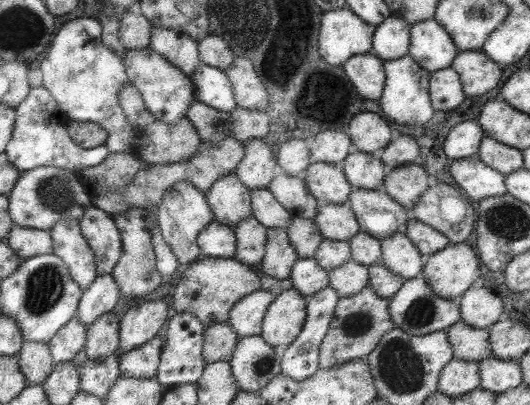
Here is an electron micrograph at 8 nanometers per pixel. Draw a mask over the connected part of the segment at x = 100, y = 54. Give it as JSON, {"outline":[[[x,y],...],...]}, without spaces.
{"outline":[[[76,18],[60,28],[39,65],[41,86],[56,101],[59,110],[69,121],[93,122],[106,129],[108,152],[131,152],[133,126],[122,114],[119,90],[127,84],[121,58],[101,45],[101,26],[95,18]]]}

